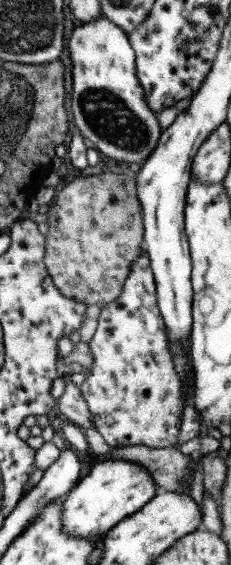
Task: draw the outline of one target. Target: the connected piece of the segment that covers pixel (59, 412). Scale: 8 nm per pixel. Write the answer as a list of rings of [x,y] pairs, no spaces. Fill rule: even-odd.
[[[69,377],[65,379],[65,383],[65,392],[59,397],[55,406],[55,416],[63,416],[63,418],[80,426],[83,430],[95,428],[96,424],[87,402],[80,393],[80,387],[77,387]]]

